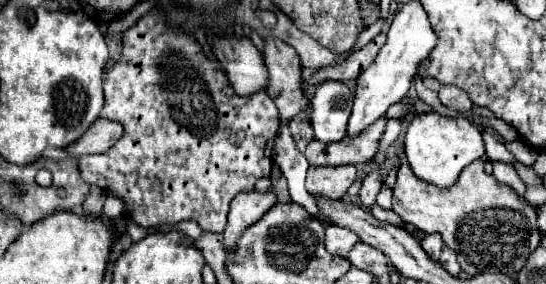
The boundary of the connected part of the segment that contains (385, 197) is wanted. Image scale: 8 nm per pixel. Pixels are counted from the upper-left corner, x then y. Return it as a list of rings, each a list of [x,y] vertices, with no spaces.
[[[385,182],[383,183],[379,194],[377,195],[376,204],[387,210],[392,209],[392,190],[387,186]]]

